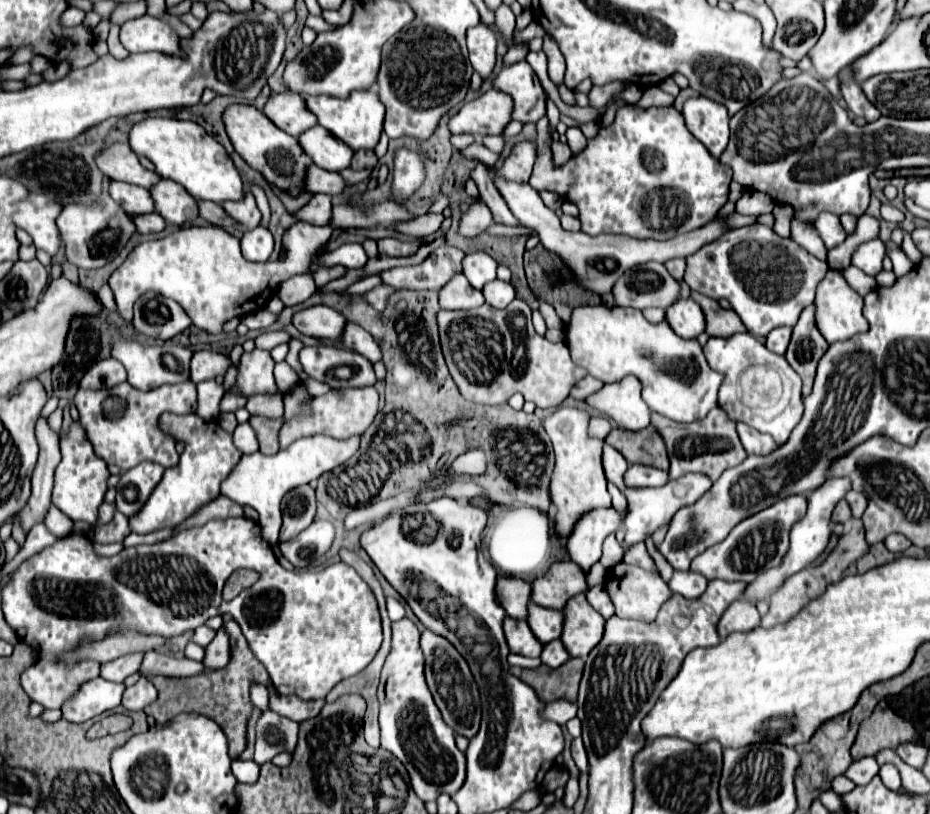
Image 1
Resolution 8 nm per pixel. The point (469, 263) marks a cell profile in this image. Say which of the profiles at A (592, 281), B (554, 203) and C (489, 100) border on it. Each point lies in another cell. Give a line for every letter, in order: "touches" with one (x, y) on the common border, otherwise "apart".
A: apart
B: apart
C: apart

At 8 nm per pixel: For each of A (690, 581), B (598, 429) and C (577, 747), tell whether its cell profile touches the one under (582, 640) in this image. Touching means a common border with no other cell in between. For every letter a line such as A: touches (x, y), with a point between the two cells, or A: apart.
A: apart
B: apart
C: apart

